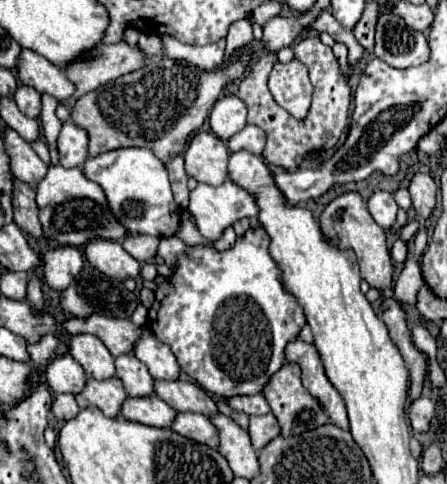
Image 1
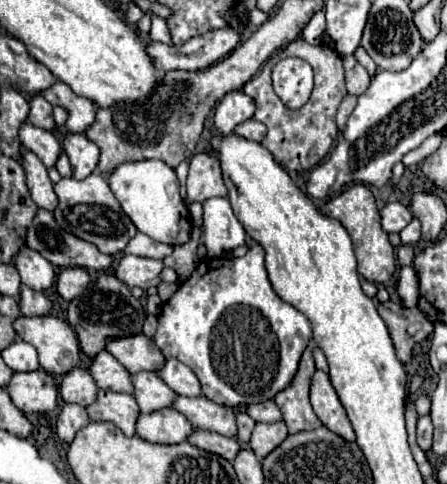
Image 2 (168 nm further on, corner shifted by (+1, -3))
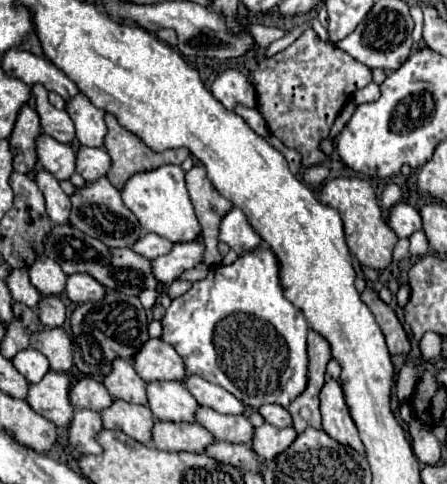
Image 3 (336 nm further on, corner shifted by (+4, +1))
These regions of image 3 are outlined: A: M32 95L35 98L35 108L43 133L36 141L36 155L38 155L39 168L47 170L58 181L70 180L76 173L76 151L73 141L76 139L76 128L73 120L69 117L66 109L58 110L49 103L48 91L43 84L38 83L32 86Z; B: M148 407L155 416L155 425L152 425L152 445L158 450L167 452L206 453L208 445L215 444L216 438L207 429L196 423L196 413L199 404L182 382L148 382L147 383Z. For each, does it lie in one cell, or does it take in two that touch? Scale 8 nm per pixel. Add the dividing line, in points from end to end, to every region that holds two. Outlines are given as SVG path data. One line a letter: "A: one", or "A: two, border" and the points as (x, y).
A: two, border (43, 133), (47, 133), (60, 142), (72, 144)
B: two, border (156, 420), (176, 422), (195, 423)

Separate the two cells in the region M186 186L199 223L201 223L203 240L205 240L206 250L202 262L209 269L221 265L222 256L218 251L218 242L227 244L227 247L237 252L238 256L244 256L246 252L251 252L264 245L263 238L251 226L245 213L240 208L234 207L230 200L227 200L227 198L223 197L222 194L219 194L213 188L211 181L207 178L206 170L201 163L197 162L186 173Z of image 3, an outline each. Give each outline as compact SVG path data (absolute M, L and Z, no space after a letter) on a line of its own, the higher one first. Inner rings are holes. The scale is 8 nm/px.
M197 162L186 173L186 186L199 223L201 223L203 240L205 240L206 250L202 262L209 269L215 268L221 265L222 259L218 251L221 220L234 206L230 200L213 188L201 163Z
M233 207L221 220L218 240L227 247L244 256L264 245L263 238L251 226L245 213L240 208Z

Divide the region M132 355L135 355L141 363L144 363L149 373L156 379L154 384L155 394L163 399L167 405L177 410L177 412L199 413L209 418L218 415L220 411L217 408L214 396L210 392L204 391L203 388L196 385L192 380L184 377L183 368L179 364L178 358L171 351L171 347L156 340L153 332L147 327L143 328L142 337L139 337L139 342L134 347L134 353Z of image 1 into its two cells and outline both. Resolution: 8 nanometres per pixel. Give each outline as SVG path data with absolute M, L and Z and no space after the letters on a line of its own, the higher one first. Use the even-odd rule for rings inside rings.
M147 327L143 328L142 337L139 337L132 355L147 366L149 373L156 380L178 381L184 377L183 368L171 347L156 340Z
M185 377L178 381L156 380L154 388L155 394L177 412L199 413L209 418L220 412L214 396Z

